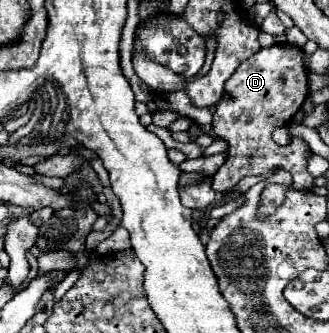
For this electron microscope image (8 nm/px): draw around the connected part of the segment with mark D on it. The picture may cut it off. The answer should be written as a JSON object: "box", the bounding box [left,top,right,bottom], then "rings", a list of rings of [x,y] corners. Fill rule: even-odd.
{"box":[211,45,313,191],"rings":[[[273,45],[259,49],[253,57],[237,67],[237,71],[225,83],[225,93],[215,107],[213,133],[229,143],[229,159],[221,165],[211,183],[215,191],[231,191],[241,177],[263,175],[275,167],[281,167],[293,175],[293,189],[313,189],[313,177],[307,171],[311,151],[300,137],[290,144],[280,146],[271,139],[275,127],[287,125],[299,107],[309,97],[307,79],[303,79],[303,51],[295,45]]]}

